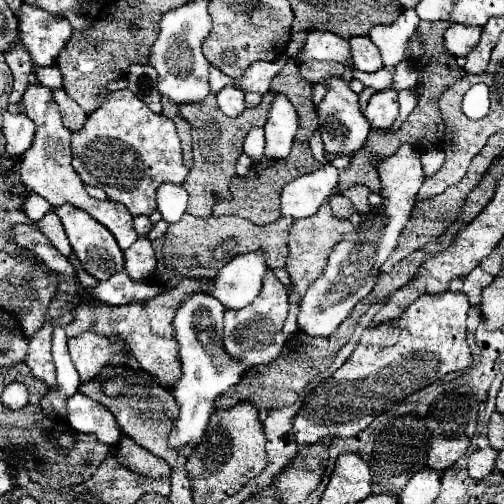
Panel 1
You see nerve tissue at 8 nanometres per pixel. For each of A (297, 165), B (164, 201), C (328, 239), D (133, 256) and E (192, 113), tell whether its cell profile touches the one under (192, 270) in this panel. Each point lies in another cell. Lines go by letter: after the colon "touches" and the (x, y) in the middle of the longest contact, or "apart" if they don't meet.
A: touches (246, 219)
B: touches (178, 219)
C: touches (287, 242)
D: touches (155, 259)
E: touches (198, 215)

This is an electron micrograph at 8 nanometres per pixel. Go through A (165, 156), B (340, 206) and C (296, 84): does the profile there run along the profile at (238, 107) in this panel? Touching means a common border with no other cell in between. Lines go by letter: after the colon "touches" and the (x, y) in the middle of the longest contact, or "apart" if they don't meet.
A: apart
B: apart
C: apart

